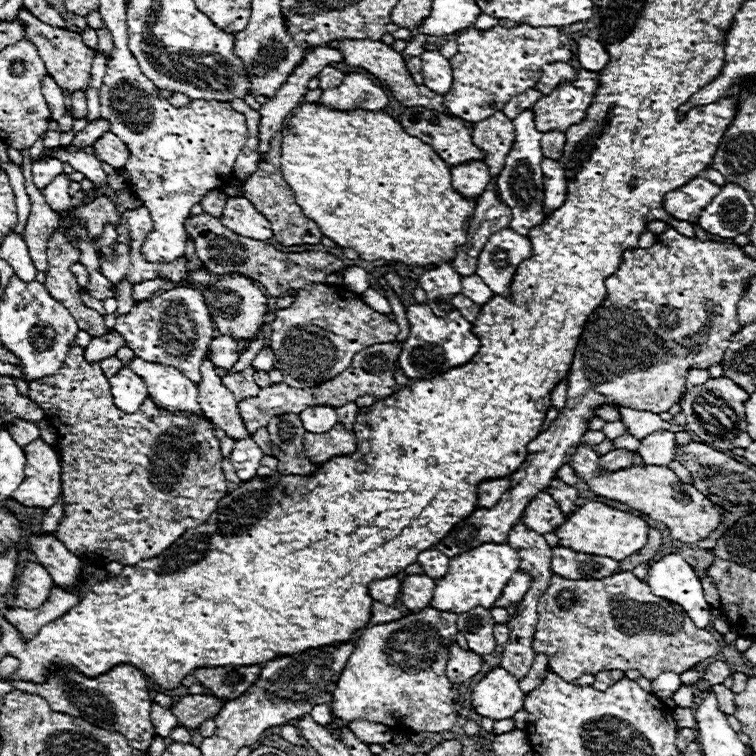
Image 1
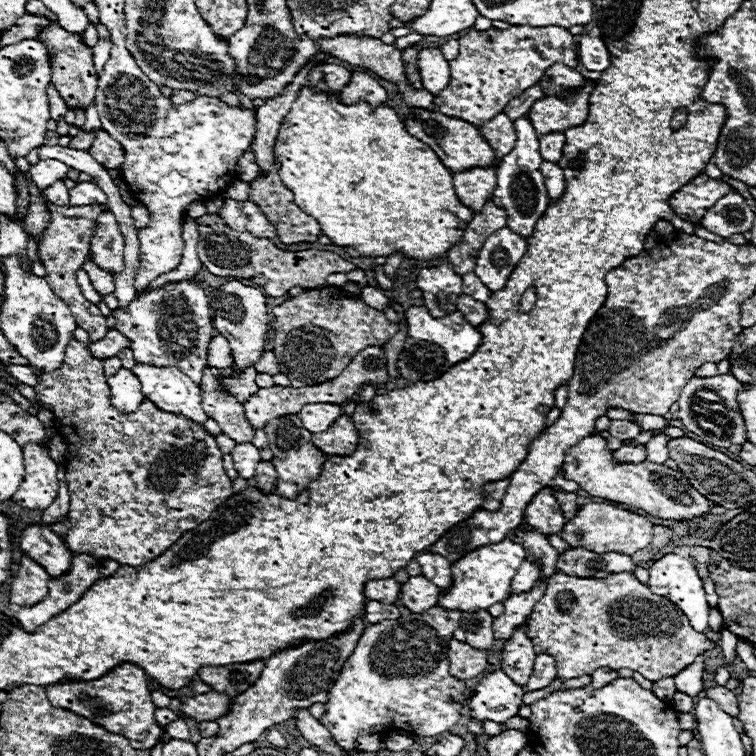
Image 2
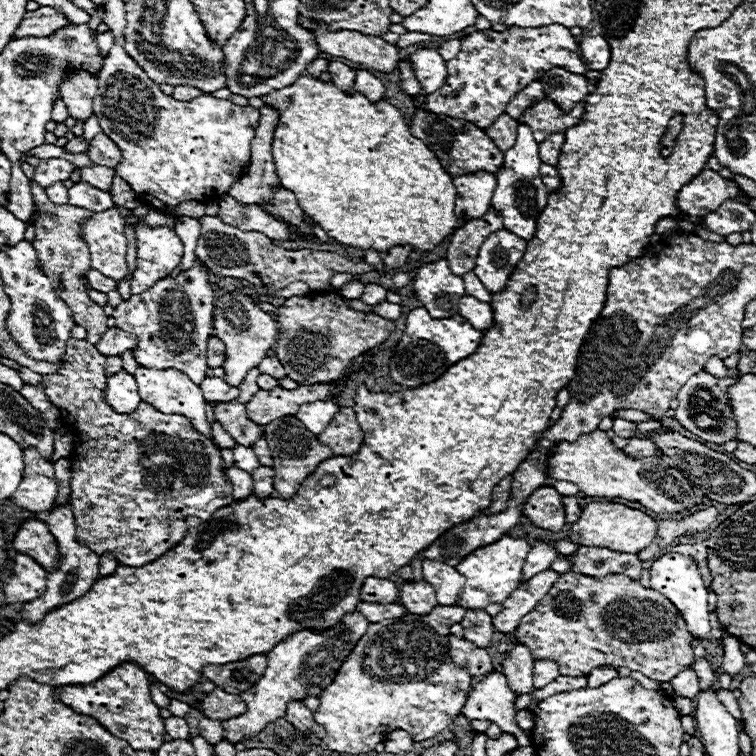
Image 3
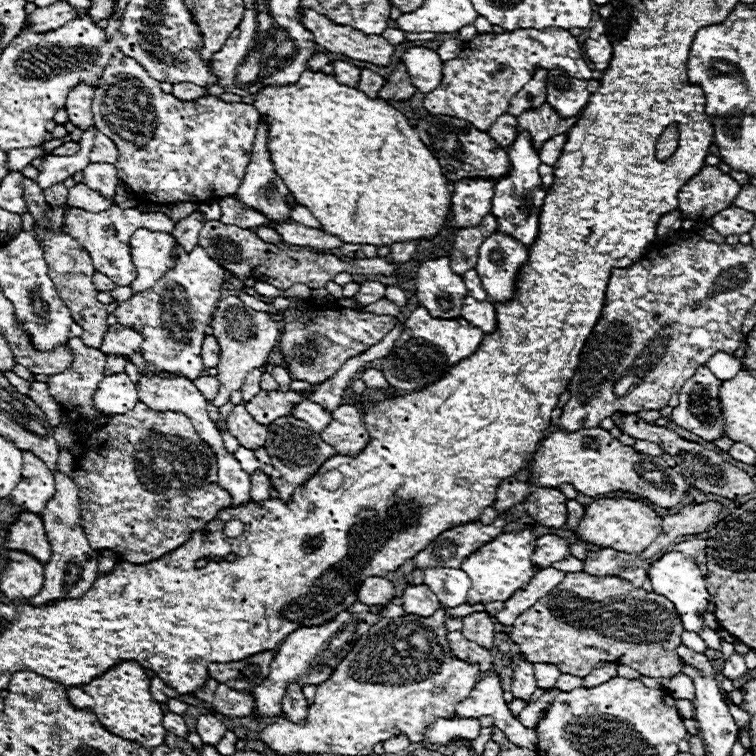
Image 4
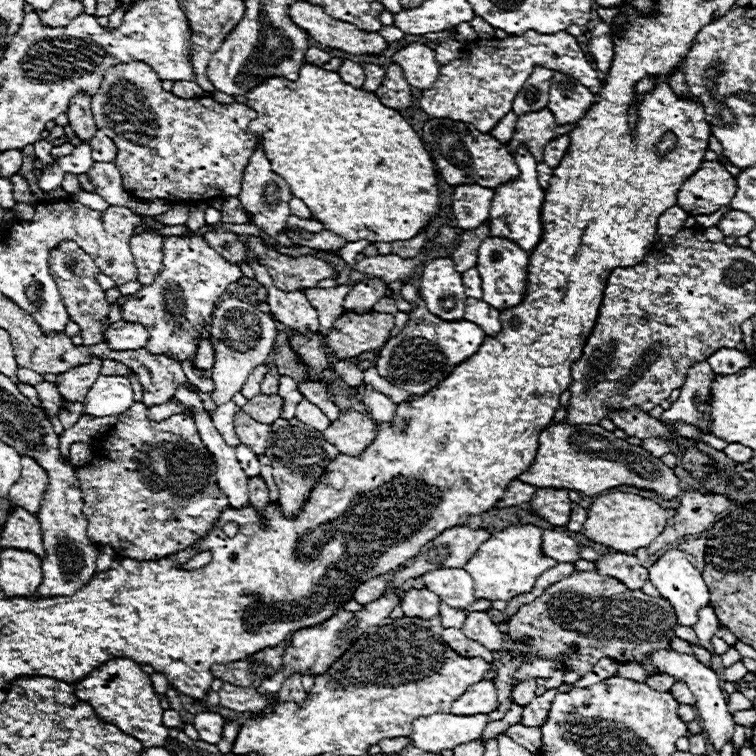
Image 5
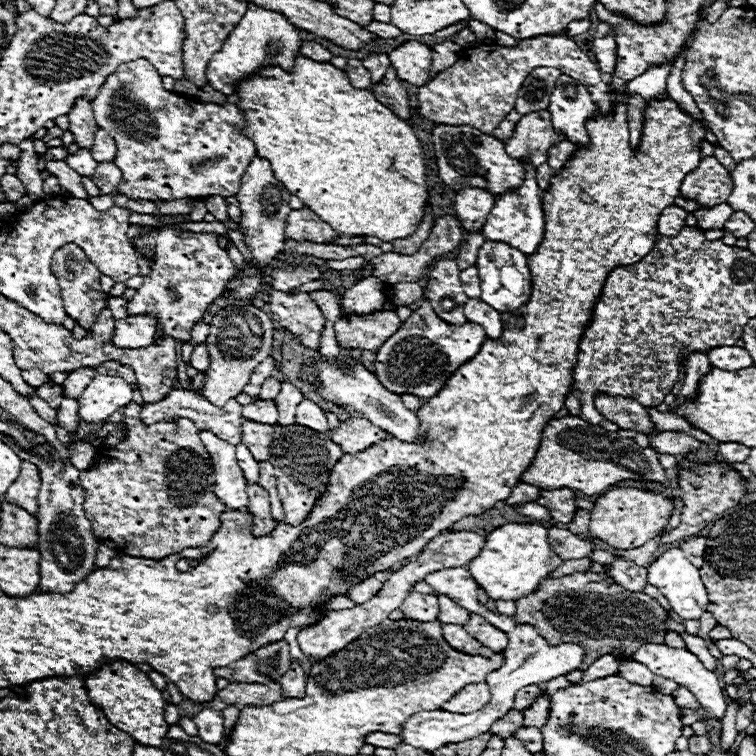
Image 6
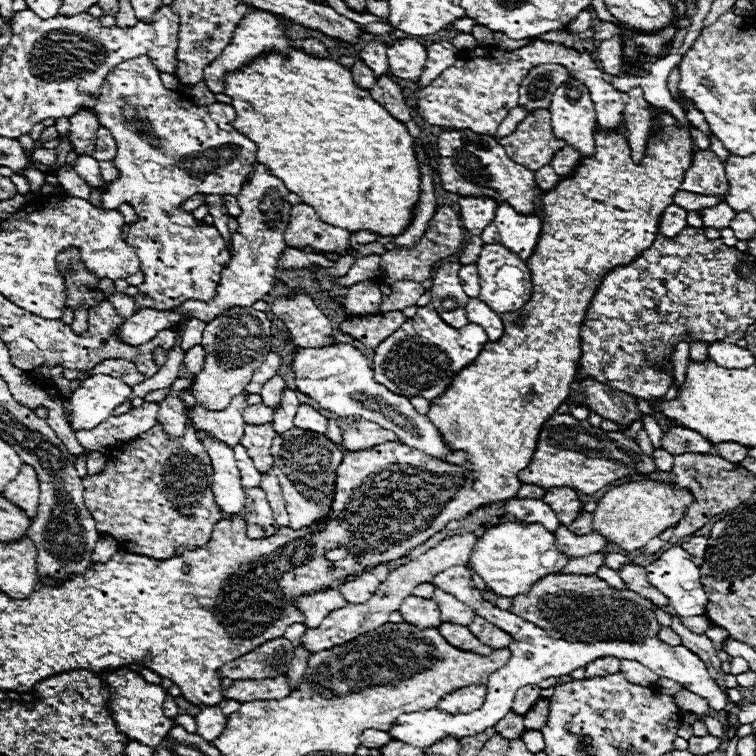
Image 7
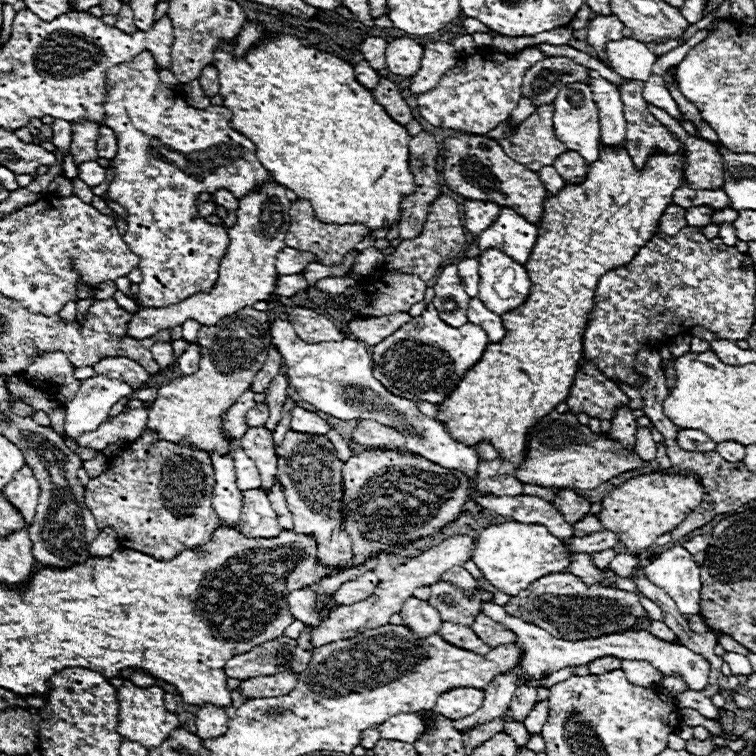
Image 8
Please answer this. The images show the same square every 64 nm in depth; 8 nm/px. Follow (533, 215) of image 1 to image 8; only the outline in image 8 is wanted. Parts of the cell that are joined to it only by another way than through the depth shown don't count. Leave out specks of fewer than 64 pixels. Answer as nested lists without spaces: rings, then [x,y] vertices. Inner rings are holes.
[[[502,208],[498,220],[478,236],[480,252],[500,248],[518,264],[526,264],[538,238],[538,226],[524,220],[510,208]]]

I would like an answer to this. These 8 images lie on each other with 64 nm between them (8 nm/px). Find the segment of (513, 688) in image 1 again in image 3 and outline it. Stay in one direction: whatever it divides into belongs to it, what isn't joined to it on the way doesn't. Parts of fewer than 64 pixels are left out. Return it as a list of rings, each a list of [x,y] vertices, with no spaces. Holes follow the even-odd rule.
[[[500,672],[486,674],[468,694],[466,704],[462,706],[462,714],[468,720],[486,718],[500,726],[504,734],[512,734],[520,746],[532,746],[532,732],[522,730],[516,724],[514,710],[514,692],[508,686],[508,680]]]

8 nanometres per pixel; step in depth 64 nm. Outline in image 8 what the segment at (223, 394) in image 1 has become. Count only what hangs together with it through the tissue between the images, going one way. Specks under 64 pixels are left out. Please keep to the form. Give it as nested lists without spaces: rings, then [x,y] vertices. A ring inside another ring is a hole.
[[[248,428],[240,440],[240,446],[256,462],[256,468],[262,476],[262,490],[270,492],[274,488],[278,470],[278,456],[274,454],[272,432],[268,432],[266,428]]]

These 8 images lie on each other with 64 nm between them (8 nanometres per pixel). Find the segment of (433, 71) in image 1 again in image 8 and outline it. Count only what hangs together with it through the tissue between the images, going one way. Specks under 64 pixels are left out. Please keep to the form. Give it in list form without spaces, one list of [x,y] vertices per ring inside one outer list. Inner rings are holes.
[[[396,38],[386,48],[386,68],[398,76],[412,76],[420,68],[422,46],[412,38]]]

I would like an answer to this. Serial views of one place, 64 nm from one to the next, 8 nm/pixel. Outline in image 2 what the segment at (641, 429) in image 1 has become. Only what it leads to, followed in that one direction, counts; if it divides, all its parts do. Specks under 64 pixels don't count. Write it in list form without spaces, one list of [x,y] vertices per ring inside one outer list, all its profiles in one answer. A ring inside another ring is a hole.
[[[636,414],[636,420],[644,430],[654,430],[654,428],[664,428],[666,420],[662,416],[654,416],[654,414]]]

